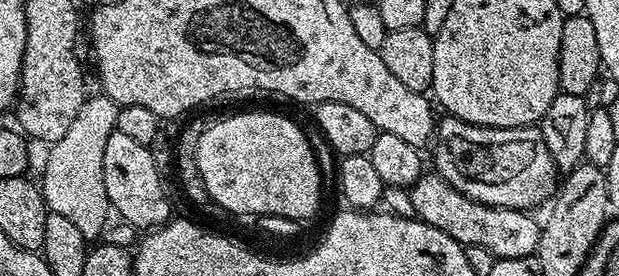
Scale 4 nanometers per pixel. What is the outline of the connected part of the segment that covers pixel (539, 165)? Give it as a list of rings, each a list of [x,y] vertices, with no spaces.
[[[444,115],[436,126],[435,145],[432,153],[435,172],[454,191],[462,191],[462,195],[478,203],[532,211],[535,205],[547,202],[557,192],[558,170],[539,128],[531,125],[513,129],[482,127]]]

